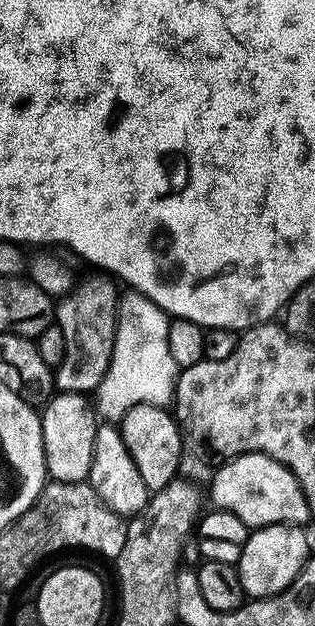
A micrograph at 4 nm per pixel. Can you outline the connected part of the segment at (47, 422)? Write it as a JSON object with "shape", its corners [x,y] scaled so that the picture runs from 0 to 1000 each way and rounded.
{"shape":[[[194,625],[137,645],[127,684],[140,700],[140,744],[175,770],[260,772],[276,767],[298,730],[308,681],[308,653],[276,629]]]}

